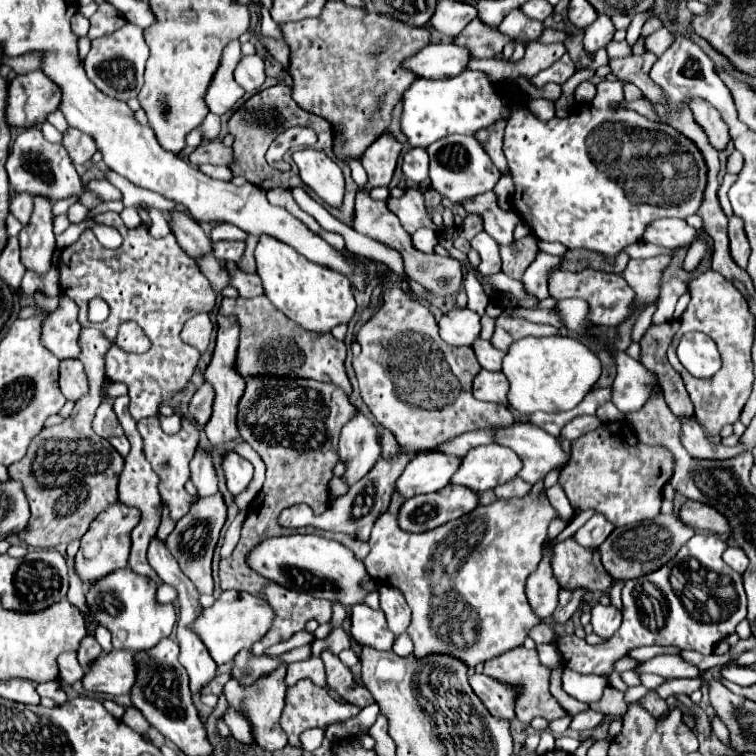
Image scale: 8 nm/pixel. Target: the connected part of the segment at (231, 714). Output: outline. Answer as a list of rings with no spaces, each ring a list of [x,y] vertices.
[[[231,706],[225,714],[225,724],[229,726],[231,734],[243,742],[243,744],[253,744],[253,736],[251,736],[251,726],[249,726],[249,720],[245,720],[241,714],[237,714]]]

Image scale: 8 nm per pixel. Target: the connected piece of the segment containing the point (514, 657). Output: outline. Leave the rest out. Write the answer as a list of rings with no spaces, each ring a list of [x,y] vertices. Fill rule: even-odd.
[[[517,646],[513,650],[507,650],[505,654],[495,656],[489,662],[485,662],[483,674],[489,676],[489,678],[493,678],[493,680],[499,680],[499,682],[505,682],[509,686],[517,686],[519,688],[519,694],[517,694],[517,700],[515,700],[517,702],[515,714],[517,714],[517,720],[523,722],[523,724],[529,724],[535,716],[541,716],[547,722],[551,722],[551,720],[561,718],[561,716],[567,714],[563,710],[563,706],[549,692],[549,674],[551,674],[551,668],[547,668],[547,666],[543,666],[539,662],[537,650],[527,650],[525,646]]]

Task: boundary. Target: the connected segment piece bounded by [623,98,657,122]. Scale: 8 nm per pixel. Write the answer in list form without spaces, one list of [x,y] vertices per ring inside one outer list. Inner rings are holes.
[[[639,98],[639,100],[635,100],[635,102],[623,102],[623,106],[625,106],[627,110],[635,110],[635,112],[651,118],[653,122],[657,120],[657,118],[653,118],[653,110],[649,110],[649,102],[645,102],[645,98]]]

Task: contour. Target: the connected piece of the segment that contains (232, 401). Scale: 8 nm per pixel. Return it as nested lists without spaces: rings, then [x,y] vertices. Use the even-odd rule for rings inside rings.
[[[217,316],[217,346],[213,352],[213,360],[205,370],[205,380],[213,382],[213,388],[217,390],[217,398],[213,402],[213,416],[209,424],[203,428],[211,446],[215,448],[219,442],[229,442],[239,438],[239,428],[237,428],[237,404],[245,392],[245,380],[233,370],[233,358],[237,356],[237,338],[239,338],[239,326],[235,318],[229,316]]]

